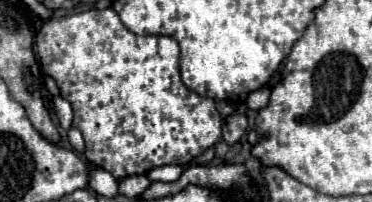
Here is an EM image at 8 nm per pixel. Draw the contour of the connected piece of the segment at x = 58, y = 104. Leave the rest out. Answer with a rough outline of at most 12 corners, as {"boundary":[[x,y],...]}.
{"boundary":[[54,97],[60,127],[72,125],[72,107],[64,97]]}

